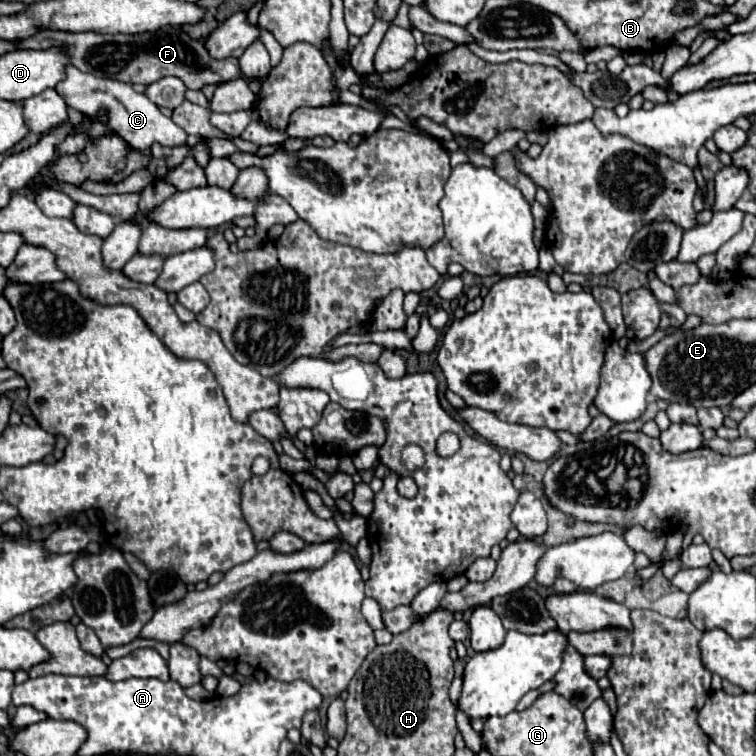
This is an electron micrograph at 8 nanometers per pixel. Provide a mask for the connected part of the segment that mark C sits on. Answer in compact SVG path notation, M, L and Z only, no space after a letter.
M72 64L66 68L66 78L60 80L60 84L54 86L64 100L68 100L68 106L80 110L84 116L96 116L96 112L104 112L108 118L108 126L114 128L116 134L120 134L132 148L140 150L142 154L150 154L152 142L160 142L162 146L182 146L186 144L186 132L176 126L168 116L164 116L156 104L152 104L144 94L138 94L130 84L88 76L86 72L80 72Z

